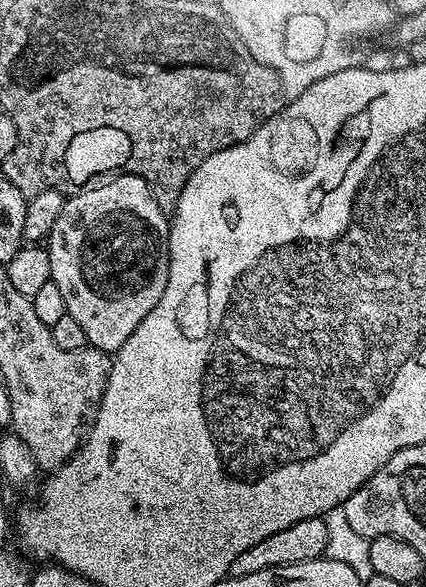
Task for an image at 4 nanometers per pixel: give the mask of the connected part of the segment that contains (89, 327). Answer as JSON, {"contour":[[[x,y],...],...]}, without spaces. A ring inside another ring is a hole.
{"contour":[[[120,174],[118,178],[106,180],[101,186],[90,186],[66,197],[63,208],[59,212],[59,220],[55,220],[55,228],[51,228],[47,239],[47,249],[51,256],[51,281],[59,288],[60,295],[63,296],[65,313],[71,316],[71,320],[79,323],[79,328],[83,328],[83,336],[88,345],[97,350],[116,352],[120,346],[127,344],[127,336],[131,336],[131,332],[135,332],[135,328],[139,328],[139,324],[143,324],[143,316],[147,316],[147,312],[151,312],[151,308],[155,308],[155,304],[159,304],[159,296],[163,296],[169,279],[170,225],[170,219],[159,208],[149,185],[134,174]]]}

